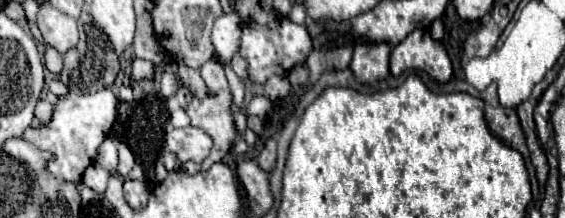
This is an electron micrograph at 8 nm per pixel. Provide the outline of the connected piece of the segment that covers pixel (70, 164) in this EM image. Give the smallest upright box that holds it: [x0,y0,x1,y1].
[23,90,117,184]

